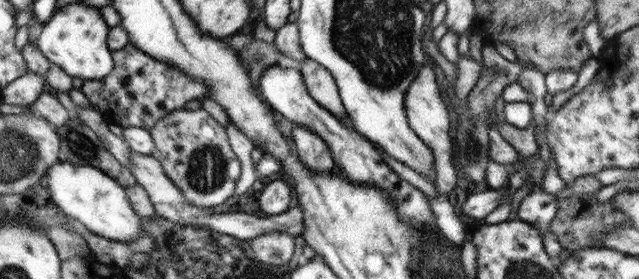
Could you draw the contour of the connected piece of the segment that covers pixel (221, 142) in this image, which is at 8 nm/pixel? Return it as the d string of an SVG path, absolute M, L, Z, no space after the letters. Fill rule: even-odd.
M177 109L167 113L150 128L154 149L151 154L164 168L166 177L193 206L211 207L223 204L234 195L241 162L231 149L225 127L219 125L205 109Z

